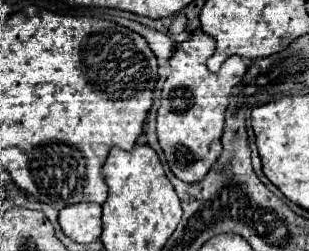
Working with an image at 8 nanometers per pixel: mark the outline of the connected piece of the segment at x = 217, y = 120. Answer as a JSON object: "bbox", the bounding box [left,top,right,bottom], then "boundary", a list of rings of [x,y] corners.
{"bbox":[157,33,247,183],"boundary":[[[193,33],[173,51],[171,75],[161,89],[161,107],[157,111],[157,137],[169,169],[185,183],[197,183],[211,169],[221,153],[221,133],[231,89],[241,81],[247,65],[241,57],[229,57],[219,73],[209,73],[207,59],[213,55],[215,41],[207,33]]]}

